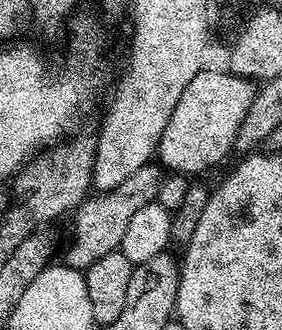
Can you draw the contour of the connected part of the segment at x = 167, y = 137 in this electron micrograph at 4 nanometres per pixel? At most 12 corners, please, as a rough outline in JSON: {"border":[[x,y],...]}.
{"border":[[201,69],[166,131],[159,164],[204,173],[236,148],[253,82]]}

